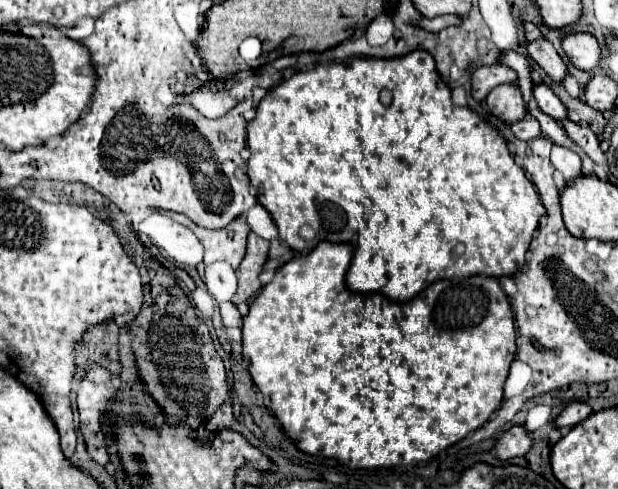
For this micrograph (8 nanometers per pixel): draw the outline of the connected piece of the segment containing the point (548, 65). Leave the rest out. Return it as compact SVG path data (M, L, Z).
M540 37L538 41L528 43L528 53L552 77L552 81L562 83L566 79L566 75L568 75L566 63L560 59L560 55L556 53L556 49L552 47L550 41Z

